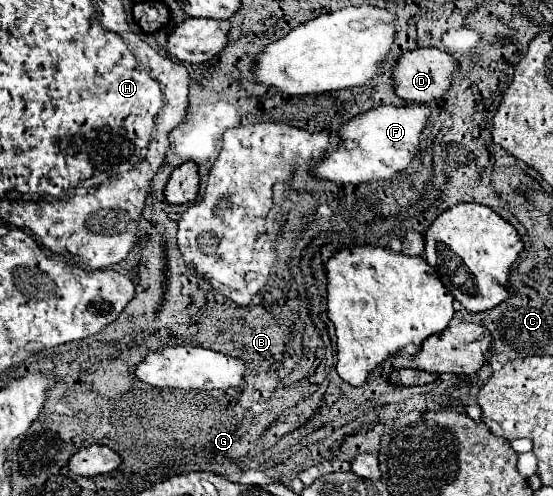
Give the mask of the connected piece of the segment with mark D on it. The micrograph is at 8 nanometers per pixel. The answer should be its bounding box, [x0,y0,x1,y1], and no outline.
[393,48,461,102]

